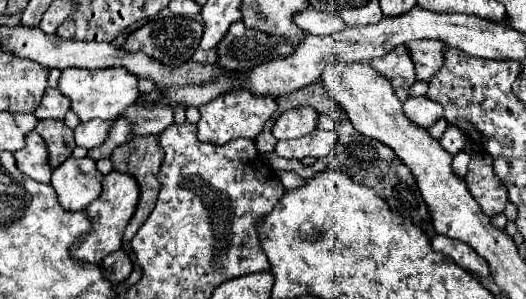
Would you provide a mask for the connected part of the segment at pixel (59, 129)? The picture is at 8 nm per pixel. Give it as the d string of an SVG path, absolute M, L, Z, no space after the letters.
M40 121L36 125L36 133L46 141L48 147L48 165L54 169L64 159L72 155L74 145L74 133L70 127L66 127L64 121Z

